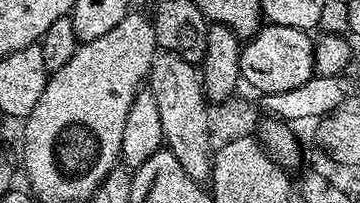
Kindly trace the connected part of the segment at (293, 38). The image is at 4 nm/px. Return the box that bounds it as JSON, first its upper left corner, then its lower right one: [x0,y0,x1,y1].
[240,24,315,95]

